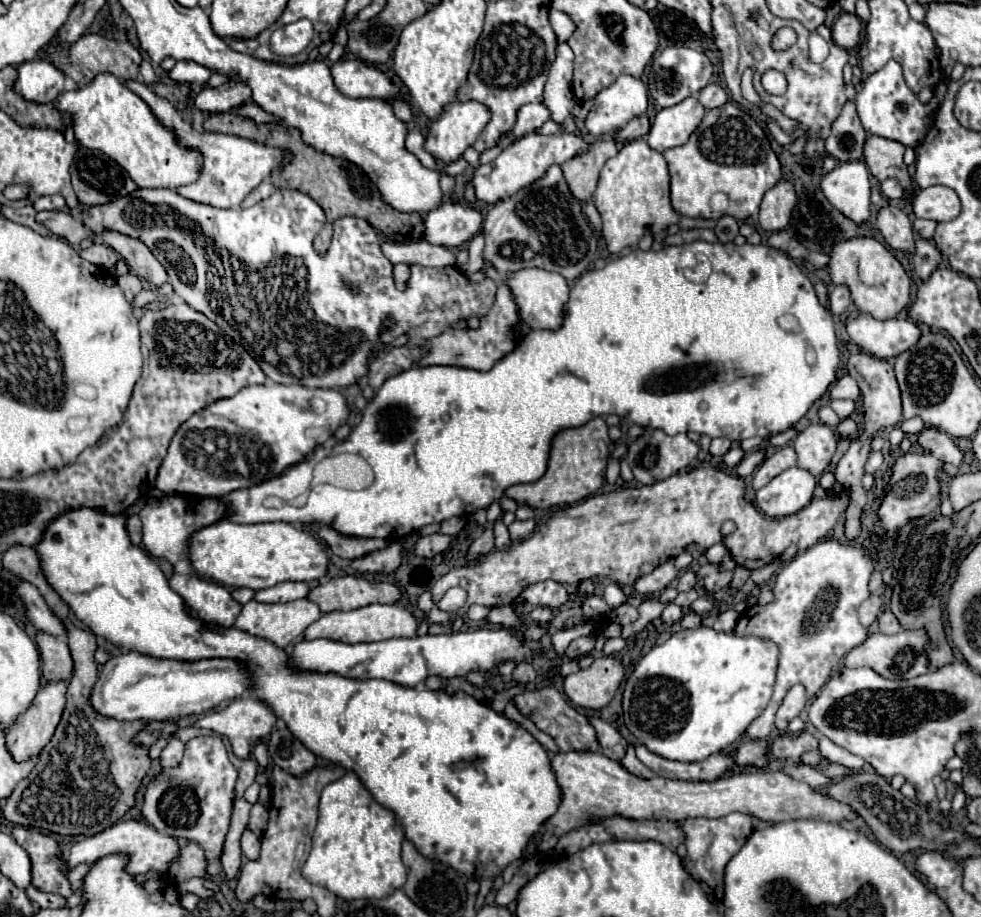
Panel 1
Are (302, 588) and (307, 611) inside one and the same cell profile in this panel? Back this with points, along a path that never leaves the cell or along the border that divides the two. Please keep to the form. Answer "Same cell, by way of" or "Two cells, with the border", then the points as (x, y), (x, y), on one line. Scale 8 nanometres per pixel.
Two cells, with the border (253, 599), (256, 600), (256, 602), (271, 604), (288, 603), (306, 597)

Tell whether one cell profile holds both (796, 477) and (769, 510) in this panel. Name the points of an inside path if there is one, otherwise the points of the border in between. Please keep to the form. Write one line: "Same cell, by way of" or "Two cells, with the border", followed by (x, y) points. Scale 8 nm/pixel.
Same cell, by way of (775, 507)

